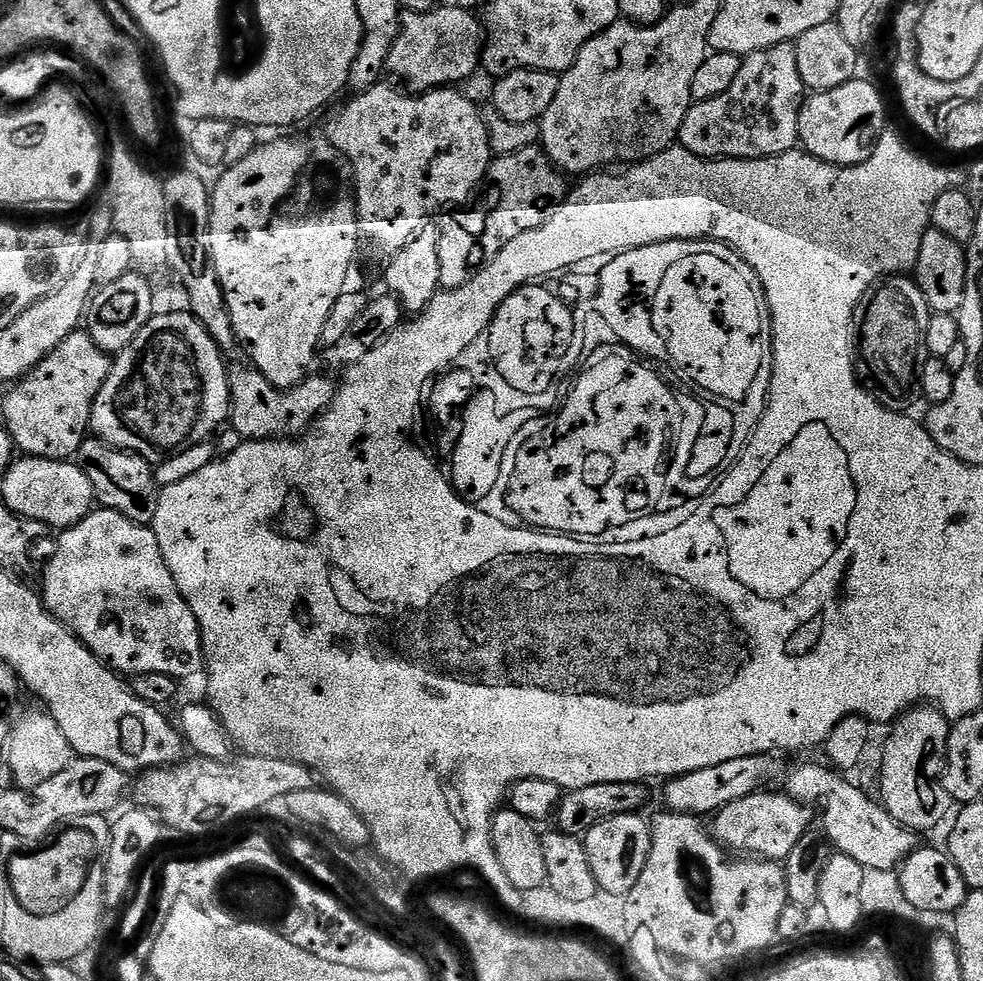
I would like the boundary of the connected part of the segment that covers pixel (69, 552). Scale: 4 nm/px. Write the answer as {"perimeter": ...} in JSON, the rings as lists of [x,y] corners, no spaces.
{"perimeter":[[[100,506],[89,512],[88,516],[73,524],[71,528],[63,529],[59,536],[60,541],[56,544],[56,553],[49,558],[48,565],[44,568],[44,588],[42,587],[44,606],[52,615],[57,616],[99,660],[111,666],[117,673],[132,672],[131,675],[133,677],[153,672],[154,674],[166,674],[167,676],[183,678],[184,675],[192,676],[195,672],[203,673],[205,671],[204,646],[200,643],[198,618],[194,618],[194,610],[190,610],[186,598],[182,598],[182,594],[178,590],[178,586],[162,558],[162,550],[158,546],[158,538],[152,533],[149,525],[139,524],[129,516],[124,516],[120,512],[114,511],[113,508]]]}

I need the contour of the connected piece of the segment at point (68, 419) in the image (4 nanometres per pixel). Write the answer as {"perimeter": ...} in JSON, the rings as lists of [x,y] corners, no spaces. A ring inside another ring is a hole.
{"perimeter":[[[87,331],[69,333],[4,396],[3,423],[12,435],[13,445],[32,456],[75,457],[89,435],[92,403],[111,368],[109,353],[99,348]]]}

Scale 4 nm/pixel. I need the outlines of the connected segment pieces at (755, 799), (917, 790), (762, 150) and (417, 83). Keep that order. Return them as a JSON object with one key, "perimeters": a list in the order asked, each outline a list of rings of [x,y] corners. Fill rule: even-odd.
{"perimeters":[[[[768,791],[751,792],[746,798],[721,808],[714,816],[714,832],[725,845],[733,844],[736,848],[745,848],[748,851],[745,853],[783,862],[788,859],[790,850],[798,846],[798,838],[802,838],[813,827],[813,809],[783,791]]],[[[913,706],[891,728],[892,733],[884,744],[884,757],[880,760],[878,796],[884,809],[899,824],[905,824],[917,834],[923,834],[935,824],[943,822],[950,805],[950,797],[942,779],[948,754],[950,721],[935,706]]],[[[791,43],[751,52],[741,59],[738,78],[726,94],[693,103],[680,127],[679,147],[705,158],[761,160],[764,156],[781,156],[797,147],[800,107],[805,99],[806,89]]],[[[445,3],[441,8],[433,6],[428,12],[405,11],[400,17],[400,33],[394,42],[394,50],[390,50],[387,71],[401,76],[409,89],[425,93],[433,88],[455,85],[456,80],[464,80],[472,76],[482,64],[484,54],[484,25],[475,11],[467,8],[455,8]]]]}

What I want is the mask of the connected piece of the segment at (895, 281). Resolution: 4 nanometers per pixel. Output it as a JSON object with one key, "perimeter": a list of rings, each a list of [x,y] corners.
{"perimeter":[[[888,274],[877,280],[858,305],[858,319],[854,324],[854,348],[858,353],[856,375],[865,385],[876,384],[875,391],[881,397],[888,396],[889,405],[904,406],[900,404],[910,403],[911,392],[917,391],[926,359],[929,315],[922,290],[915,279],[904,274]]]}

